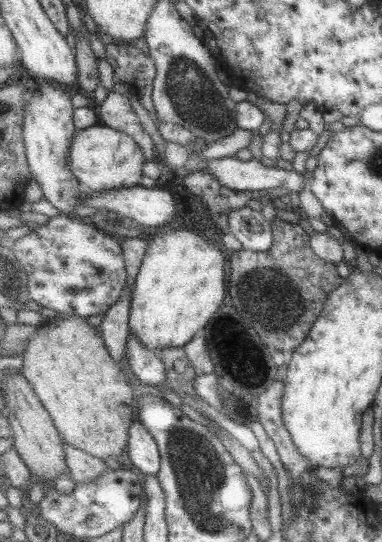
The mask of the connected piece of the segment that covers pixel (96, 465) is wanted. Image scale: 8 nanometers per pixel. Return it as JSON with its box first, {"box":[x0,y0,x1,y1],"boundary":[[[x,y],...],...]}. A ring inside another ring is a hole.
{"box":[63,444,106,483],"boundary":[[[63,444],[63,457],[65,465],[69,469],[69,477],[74,483],[94,481],[106,471],[103,460],[81,452],[81,450],[67,444]]]}

